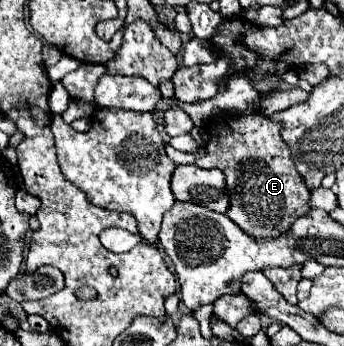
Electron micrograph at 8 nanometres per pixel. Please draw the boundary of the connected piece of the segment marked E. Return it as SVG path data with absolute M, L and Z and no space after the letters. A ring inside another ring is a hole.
M219 113L207 121L205 131L211 135L207 155L195 165L203 169L221 169L227 177L227 191L231 207L225 213L245 233L253 237L277 237L285 233L297 217L309 213L309 189L291 161L289 147L281 139L279 123L265 119L265 115L231 117Z

